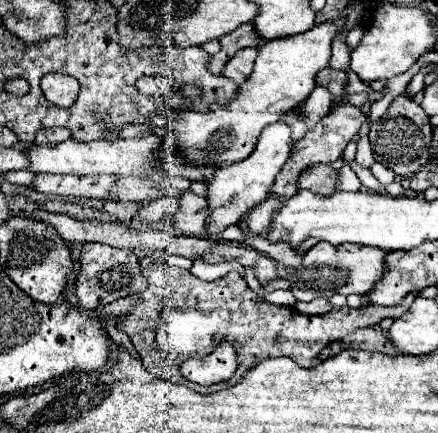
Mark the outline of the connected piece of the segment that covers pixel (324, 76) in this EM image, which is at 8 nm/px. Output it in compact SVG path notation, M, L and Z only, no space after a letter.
M324 68L316 76L316 84L328 88L328 92L332 94L332 98L340 98L340 96L346 94L346 90L344 90L344 86L346 86L346 72Z

